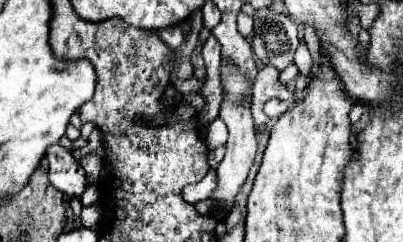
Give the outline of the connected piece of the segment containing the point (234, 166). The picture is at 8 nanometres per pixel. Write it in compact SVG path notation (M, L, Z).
M221 59L221 85L223 85L223 103L221 103L219 119L223 119L229 129L229 141L227 141L227 153L217 167L219 185L217 185L215 193L211 195L211 199L221 201L225 205L233 205L239 187L243 185L243 181L249 175L249 169L253 165L255 151L257 151L257 135L255 135L251 103L249 103L249 99L253 95L253 79L249 75L245 75L243 71L237 71L237 65L231 59Z

